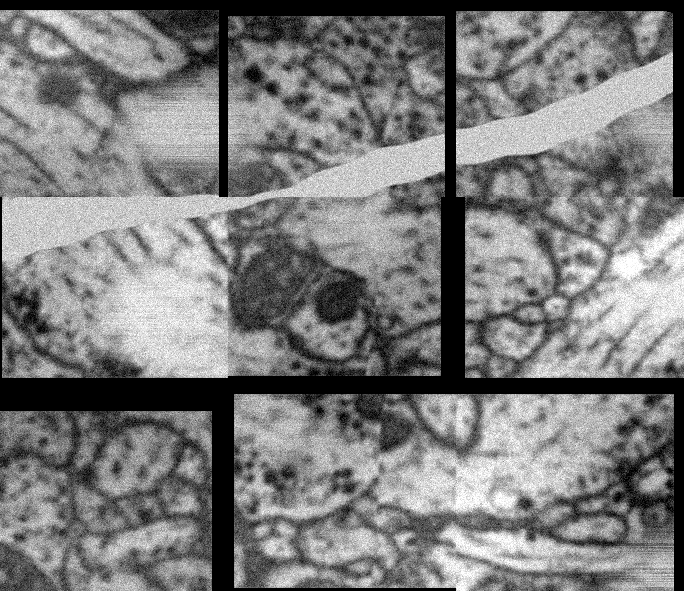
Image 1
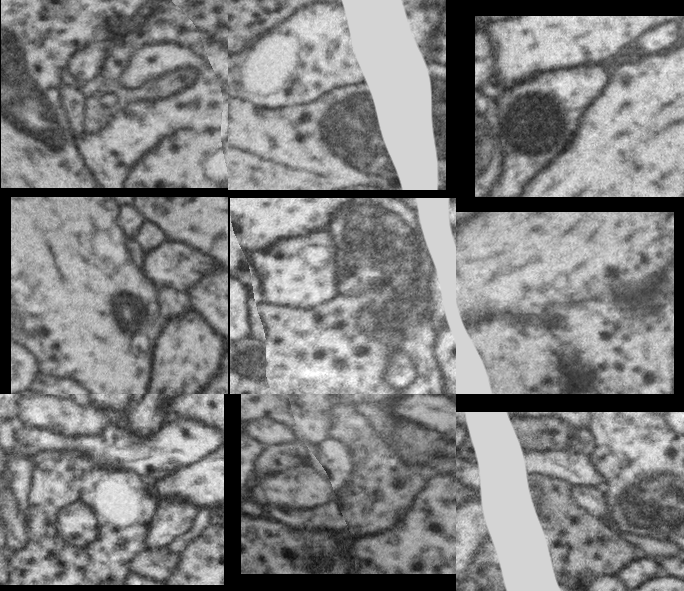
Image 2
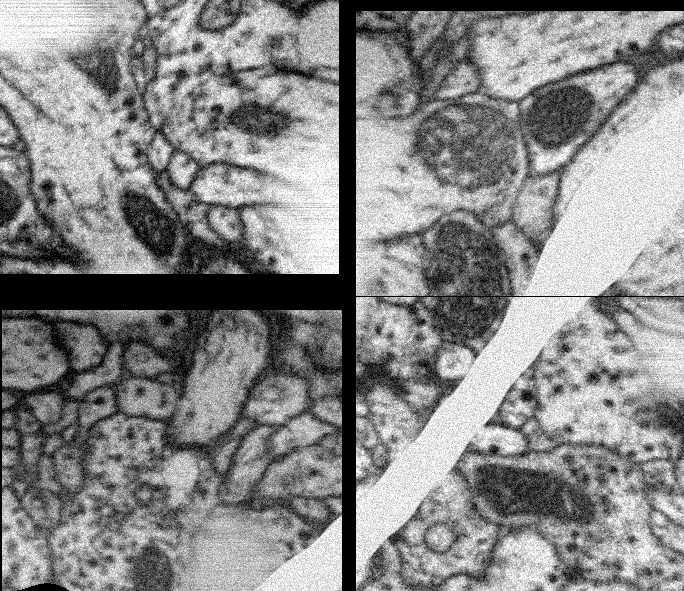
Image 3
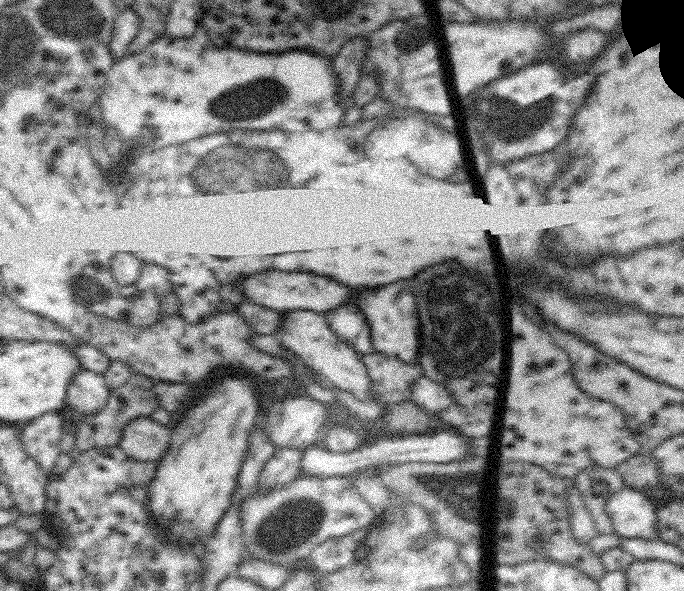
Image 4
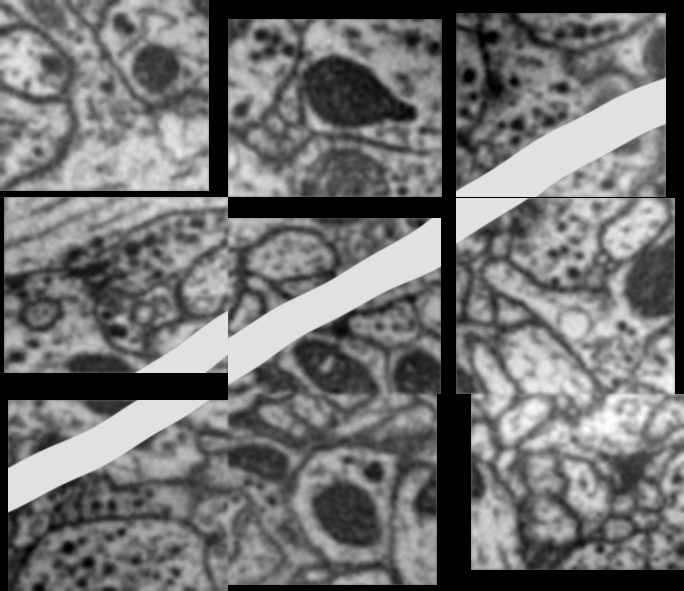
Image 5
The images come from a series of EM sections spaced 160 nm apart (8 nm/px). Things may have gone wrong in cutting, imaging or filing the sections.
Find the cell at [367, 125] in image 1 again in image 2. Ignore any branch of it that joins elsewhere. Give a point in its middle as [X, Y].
[324, 46]

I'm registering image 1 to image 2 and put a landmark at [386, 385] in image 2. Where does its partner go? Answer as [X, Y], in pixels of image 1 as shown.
[250, 463]

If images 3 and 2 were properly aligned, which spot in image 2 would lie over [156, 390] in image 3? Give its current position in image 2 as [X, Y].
[87, 417]

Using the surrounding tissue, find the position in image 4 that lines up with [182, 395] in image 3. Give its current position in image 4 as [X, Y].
[176, 428]

